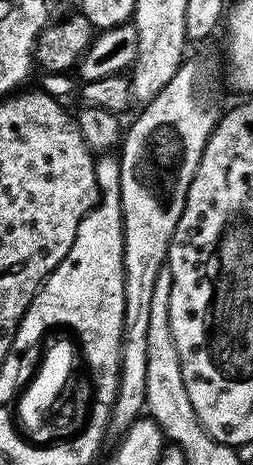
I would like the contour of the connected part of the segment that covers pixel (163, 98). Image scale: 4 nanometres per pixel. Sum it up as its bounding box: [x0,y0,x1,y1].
[105,58,223,439]

